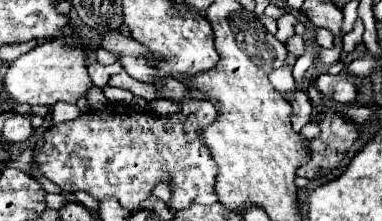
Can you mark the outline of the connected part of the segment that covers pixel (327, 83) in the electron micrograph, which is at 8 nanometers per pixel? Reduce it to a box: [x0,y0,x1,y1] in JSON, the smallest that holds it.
[316,71,356,105]

